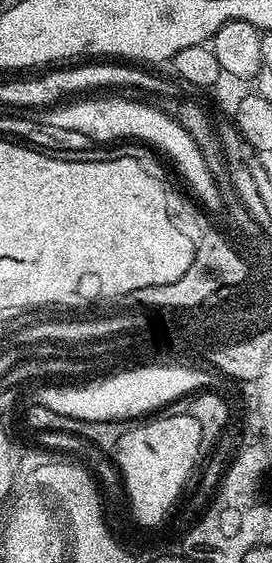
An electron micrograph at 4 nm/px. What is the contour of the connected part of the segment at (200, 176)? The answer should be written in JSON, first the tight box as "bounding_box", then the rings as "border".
{"bounding_box":[44,95,223,206],"border":[[[95,95],[88,96],[88,101],[75,99],[70,103],[65,103],[60,107],[59,112],[50,113],[44,118],[46,122],[51,122],[51,125],[60,125],[65,131],[83,133],[86,137],[91,137],[100,143],[115,143],[120,139],[127,139],[123,137],[132,137],[135,141],[148,141],[148,146],[154,147],[167,161],[171,160],[179,168],[180,175],[187,180],[188,187],[195,192],[193,197],[196,202],[204,206],[219,205],[223,199],[221,191],[213,175],[209,173],[209,167],[205,165],[205,159],[197,143],[193,143],[185,127],[176,128],[171,124],[168,120],[169,114],[163,112],[162,108],[155,106],[154,109],[153,106],[142,105],[139,101],[126,101],[121,95],[111,95],[111,105],[107,105],[107,95],[93,96]]]}

